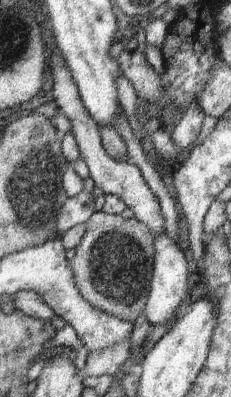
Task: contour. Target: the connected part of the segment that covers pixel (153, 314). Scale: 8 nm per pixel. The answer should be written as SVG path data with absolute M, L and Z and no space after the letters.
M165 230L160 234L154 235L153 239L155 248L153 275L150 281L148 300L143 310L151 328L156 324L166 324L172 318L172 314L174 314L180 302L187 295L189 290L188 276L190 275L184 253L180 250L177 243L166 234Z

